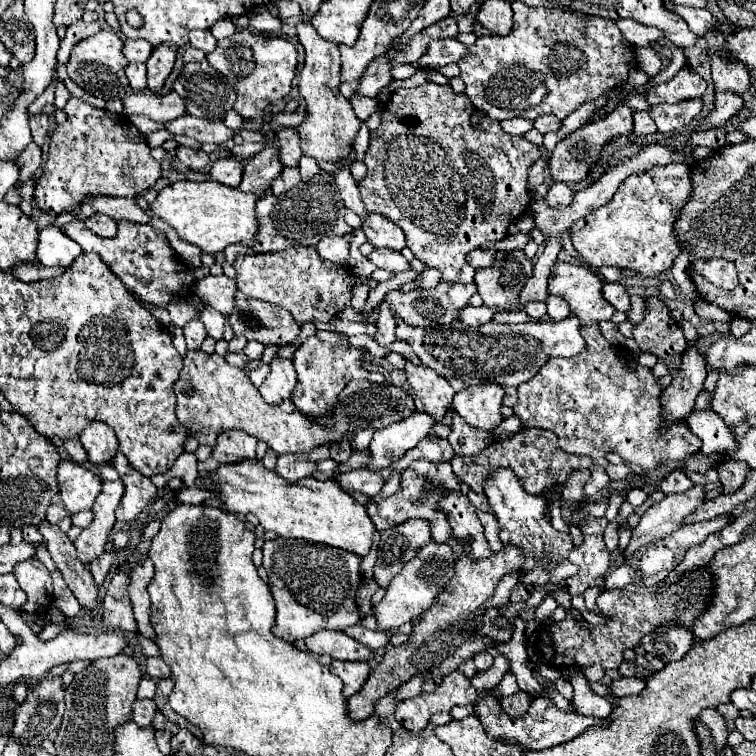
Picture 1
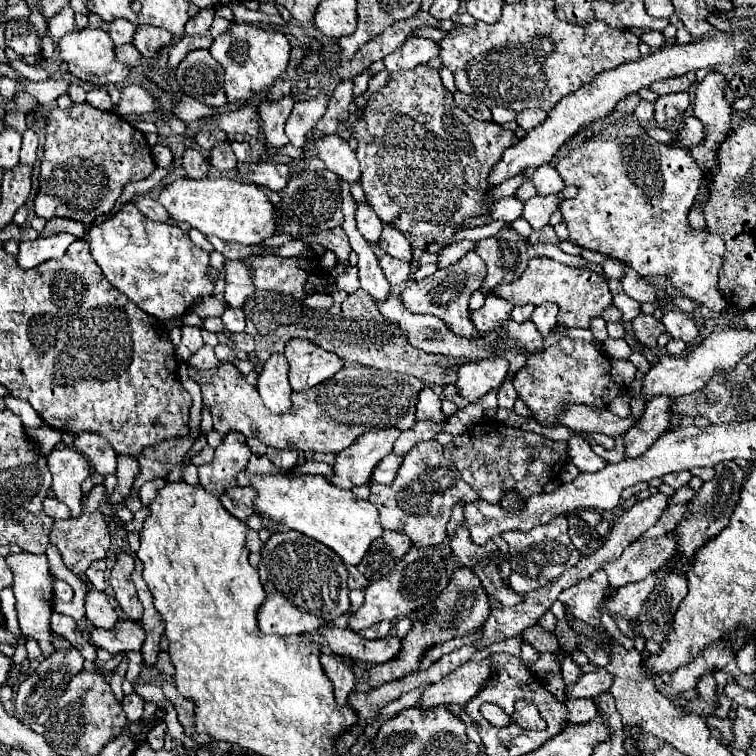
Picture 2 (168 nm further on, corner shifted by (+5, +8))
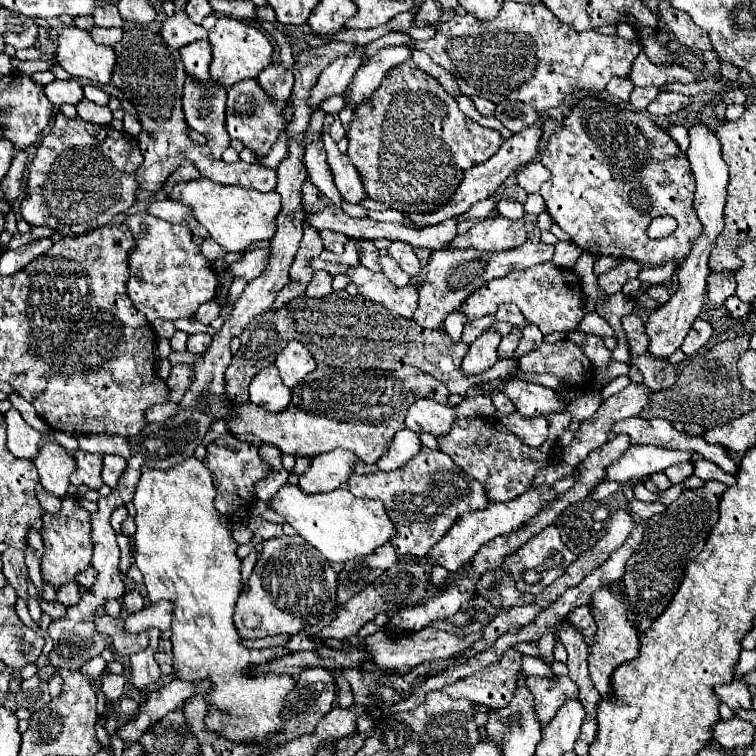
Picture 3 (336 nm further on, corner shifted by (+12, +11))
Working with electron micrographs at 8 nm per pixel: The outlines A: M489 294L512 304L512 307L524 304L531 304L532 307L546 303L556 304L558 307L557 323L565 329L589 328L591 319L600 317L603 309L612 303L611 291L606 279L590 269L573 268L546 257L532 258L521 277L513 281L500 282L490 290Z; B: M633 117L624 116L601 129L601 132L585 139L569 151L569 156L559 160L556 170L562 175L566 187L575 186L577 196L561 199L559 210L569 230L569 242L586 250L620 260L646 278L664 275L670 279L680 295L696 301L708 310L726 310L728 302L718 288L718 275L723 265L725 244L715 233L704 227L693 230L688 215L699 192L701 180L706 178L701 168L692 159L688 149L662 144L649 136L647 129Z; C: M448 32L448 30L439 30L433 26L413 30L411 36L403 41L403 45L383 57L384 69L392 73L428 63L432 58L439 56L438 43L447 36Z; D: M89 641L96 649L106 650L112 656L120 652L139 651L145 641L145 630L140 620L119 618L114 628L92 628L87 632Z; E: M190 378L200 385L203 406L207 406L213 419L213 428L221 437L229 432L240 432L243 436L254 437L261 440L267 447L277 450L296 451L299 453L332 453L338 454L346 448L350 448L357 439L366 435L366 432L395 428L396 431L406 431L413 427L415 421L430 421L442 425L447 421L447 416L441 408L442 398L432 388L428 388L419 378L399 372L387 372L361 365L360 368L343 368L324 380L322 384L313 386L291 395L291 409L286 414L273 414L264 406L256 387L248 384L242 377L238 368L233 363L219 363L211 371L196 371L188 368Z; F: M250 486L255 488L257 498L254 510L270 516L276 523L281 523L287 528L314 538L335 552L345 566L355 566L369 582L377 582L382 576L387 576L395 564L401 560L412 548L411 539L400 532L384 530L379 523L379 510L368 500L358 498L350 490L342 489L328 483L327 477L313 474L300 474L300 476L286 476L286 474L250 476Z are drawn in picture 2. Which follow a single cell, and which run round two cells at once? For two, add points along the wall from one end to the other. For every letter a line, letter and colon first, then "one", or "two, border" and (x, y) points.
A: one
B: one
C: two, border (411, 36), (427, 37), (438, 42)
D: one
E: two, border (425, 386), (417, 396), (415, 407), (416, 420)
F: two, border (384, 530), (382, 535), (370, 545), (356, 567)

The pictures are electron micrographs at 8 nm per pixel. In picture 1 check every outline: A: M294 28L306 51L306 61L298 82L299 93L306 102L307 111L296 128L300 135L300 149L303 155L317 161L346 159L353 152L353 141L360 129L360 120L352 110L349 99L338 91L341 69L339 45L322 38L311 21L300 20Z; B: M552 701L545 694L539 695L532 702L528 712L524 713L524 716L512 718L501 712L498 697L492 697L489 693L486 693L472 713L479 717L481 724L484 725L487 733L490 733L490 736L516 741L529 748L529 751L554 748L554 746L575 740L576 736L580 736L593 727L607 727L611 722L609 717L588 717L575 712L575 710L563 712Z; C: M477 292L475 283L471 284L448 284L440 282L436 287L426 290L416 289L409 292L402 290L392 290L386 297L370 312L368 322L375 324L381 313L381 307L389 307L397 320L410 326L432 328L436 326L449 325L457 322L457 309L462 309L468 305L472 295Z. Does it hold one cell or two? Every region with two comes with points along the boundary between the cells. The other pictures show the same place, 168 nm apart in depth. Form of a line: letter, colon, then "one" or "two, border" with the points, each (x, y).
A: one
B: one
C: one

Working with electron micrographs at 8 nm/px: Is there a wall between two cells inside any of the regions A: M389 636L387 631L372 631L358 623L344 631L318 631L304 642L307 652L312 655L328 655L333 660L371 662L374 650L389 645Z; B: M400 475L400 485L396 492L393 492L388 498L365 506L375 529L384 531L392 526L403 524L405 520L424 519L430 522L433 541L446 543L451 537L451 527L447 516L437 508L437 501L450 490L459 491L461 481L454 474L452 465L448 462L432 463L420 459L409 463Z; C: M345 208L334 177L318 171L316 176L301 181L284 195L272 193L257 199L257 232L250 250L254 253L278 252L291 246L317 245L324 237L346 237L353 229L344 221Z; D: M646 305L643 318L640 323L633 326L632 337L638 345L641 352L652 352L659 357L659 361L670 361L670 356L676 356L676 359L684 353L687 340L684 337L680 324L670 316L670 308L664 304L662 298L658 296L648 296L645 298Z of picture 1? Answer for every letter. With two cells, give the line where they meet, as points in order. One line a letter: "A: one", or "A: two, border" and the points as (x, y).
A: two, border (343, 633), (358, 641), (373, 650)
B: one
C: one
D: one

